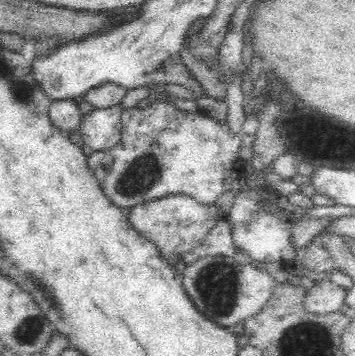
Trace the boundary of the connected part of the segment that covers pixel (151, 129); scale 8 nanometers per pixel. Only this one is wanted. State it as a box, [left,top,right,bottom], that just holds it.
[88,102,246,208]

